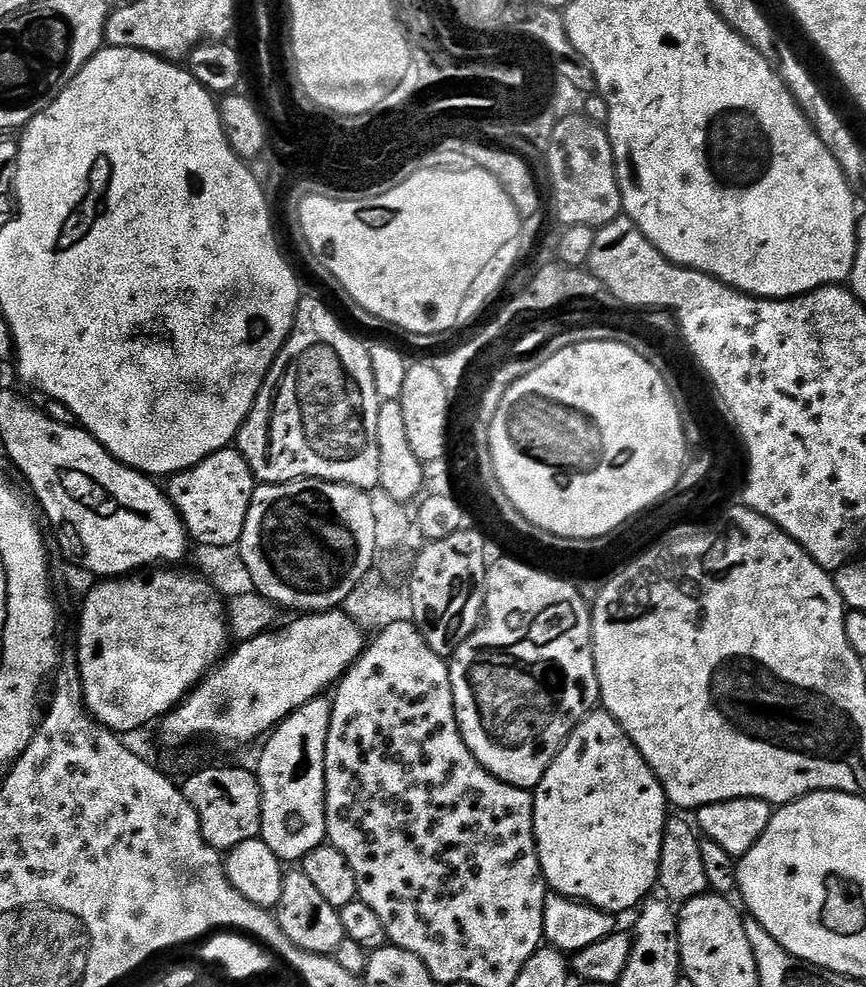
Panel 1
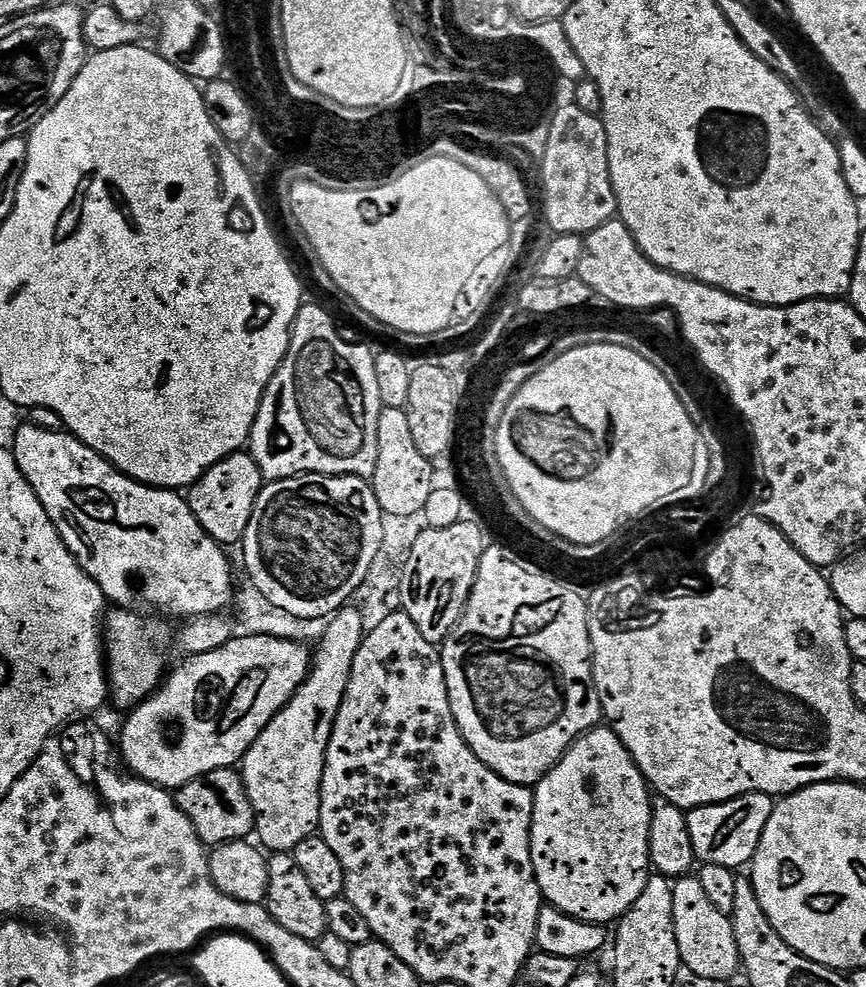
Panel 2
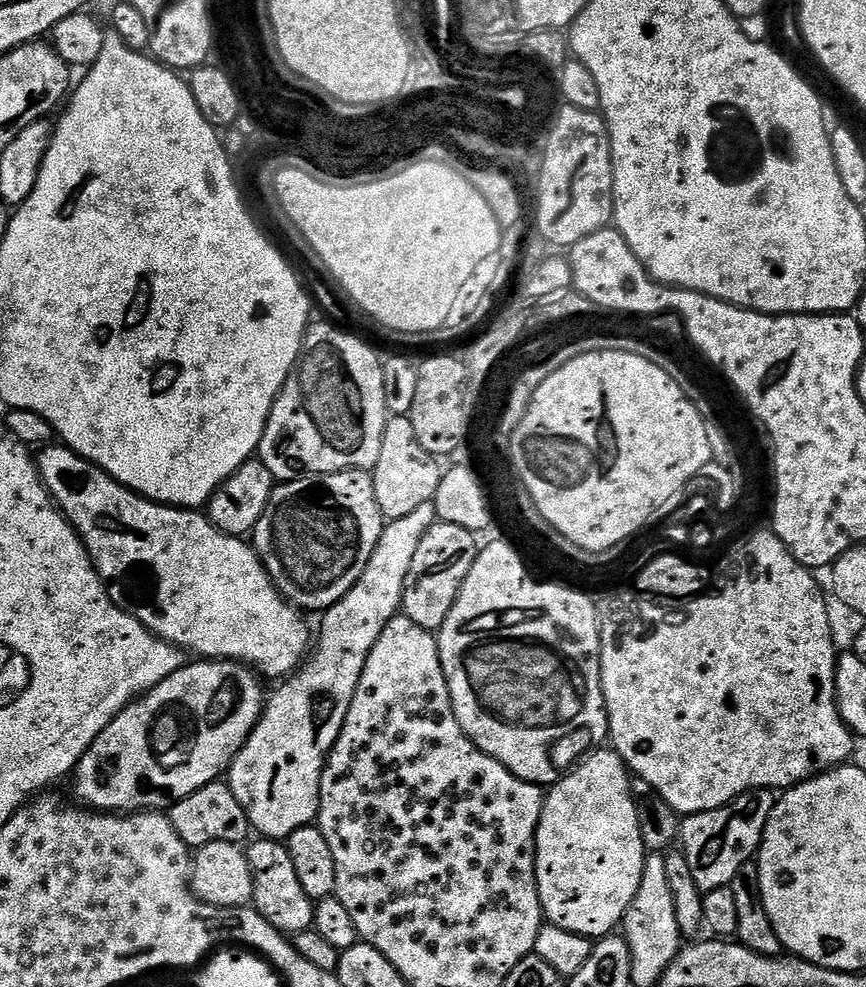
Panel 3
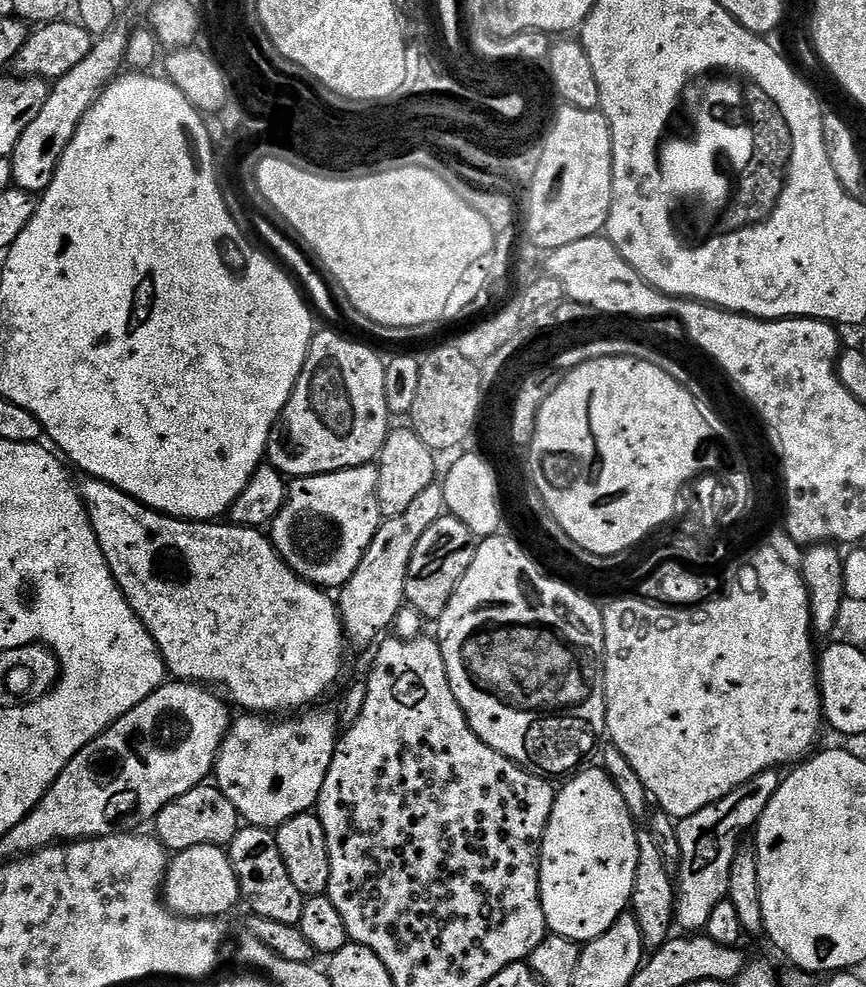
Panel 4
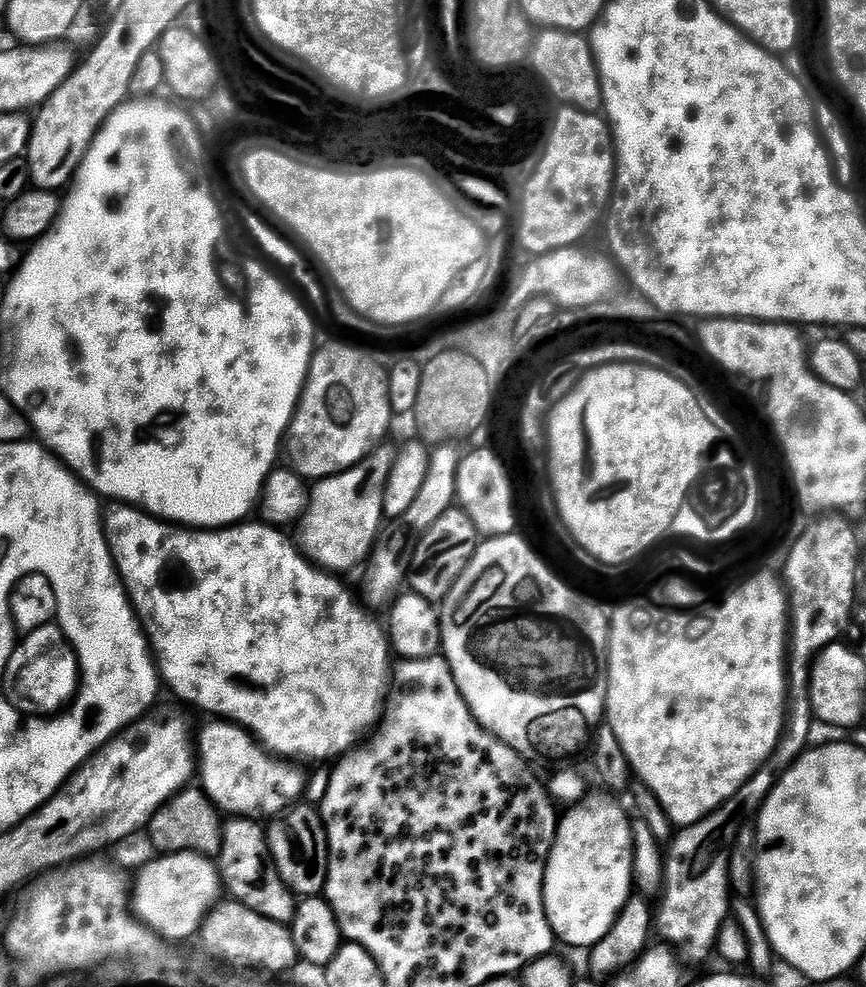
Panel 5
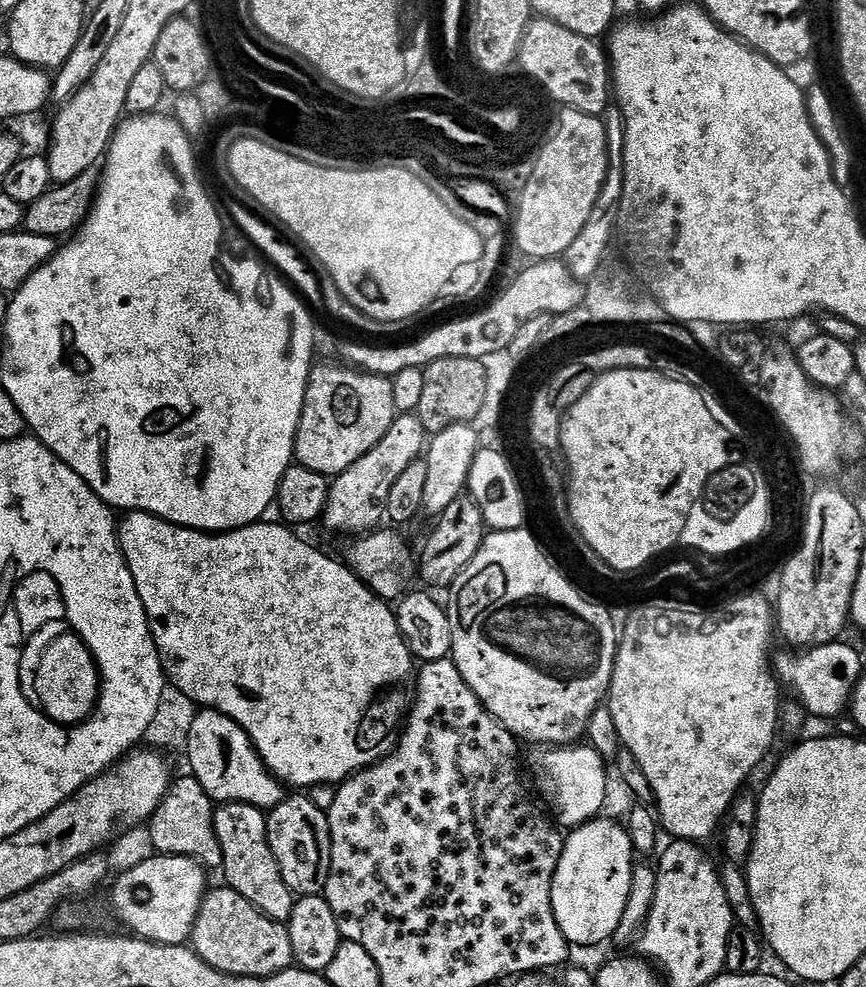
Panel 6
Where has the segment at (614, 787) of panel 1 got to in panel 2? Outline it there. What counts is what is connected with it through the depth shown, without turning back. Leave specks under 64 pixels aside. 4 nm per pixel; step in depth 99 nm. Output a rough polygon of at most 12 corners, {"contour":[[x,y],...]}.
{"contour":[[608,726],[534,788],[541,897],[611,925],[650,875],[654,796]]}

